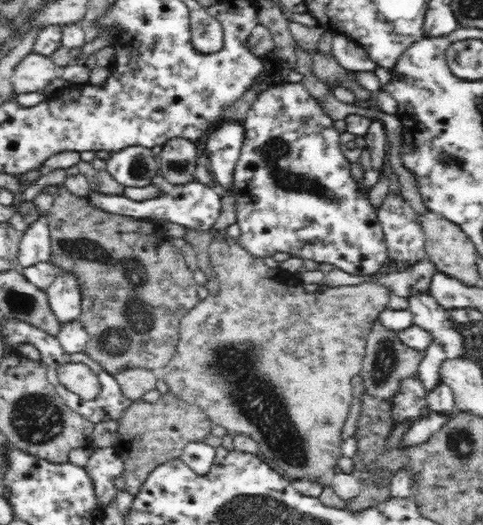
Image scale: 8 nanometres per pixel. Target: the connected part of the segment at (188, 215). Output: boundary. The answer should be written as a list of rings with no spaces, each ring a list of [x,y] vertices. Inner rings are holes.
[[[196,180],[184,185],[169,186],[161,192],[161,195],[142,201],[134,201],[123,195],[104,195],[95,191],[89,193],[88,200],[94,208],[102,209],[107,213],[127,215],[127,217],[133,217],[135,220],[146,222],[148,219],[151,219],[151,222],[167,219],[167,221],[179,223],[183,227],[200,229],[201,231],[207,231],[207,229],[212,228],[223,207],[222,201],[215,199],[213,188],[202,185]]]

